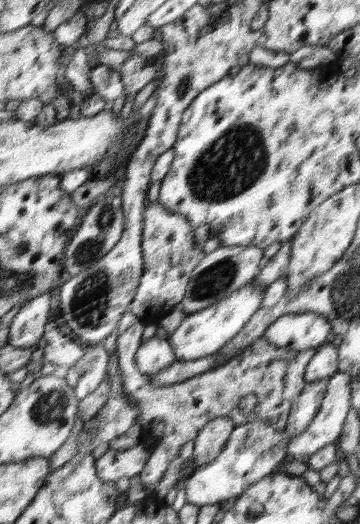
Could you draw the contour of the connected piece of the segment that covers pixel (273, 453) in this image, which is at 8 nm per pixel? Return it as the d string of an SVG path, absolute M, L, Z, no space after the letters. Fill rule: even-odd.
M253 421L238 425L227 441L226 449L211 464L200 467L188 479L188 503L196 506L225 504L229 498L239 497L251 485L269 477L271 472L286 458L289 437L286 432L279 432L273 424L263 424L263 421Z

